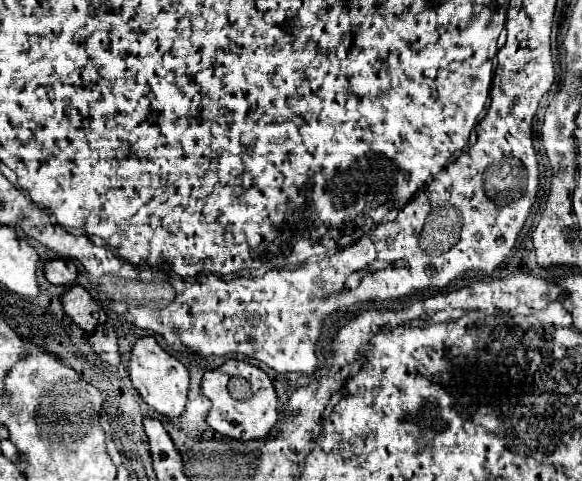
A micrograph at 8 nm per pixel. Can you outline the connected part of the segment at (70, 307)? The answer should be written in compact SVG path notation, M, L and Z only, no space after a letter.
M73 285L63 295L63 309L81 329L89 333L93 333L97 325L107 323L107 313L103 311L103 307L81 285Z

